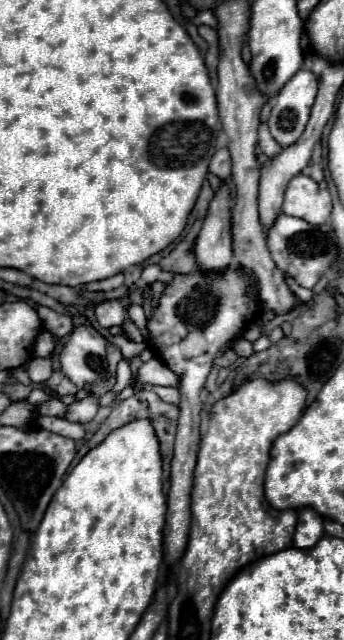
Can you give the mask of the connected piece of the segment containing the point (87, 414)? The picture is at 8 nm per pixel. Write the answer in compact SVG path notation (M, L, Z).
M90 393L88 397L84 399L76 399L68 405L68 411L64 413L64 419L72 421L72 423L88 423L98 411L98 405L96 405L96 397Z

